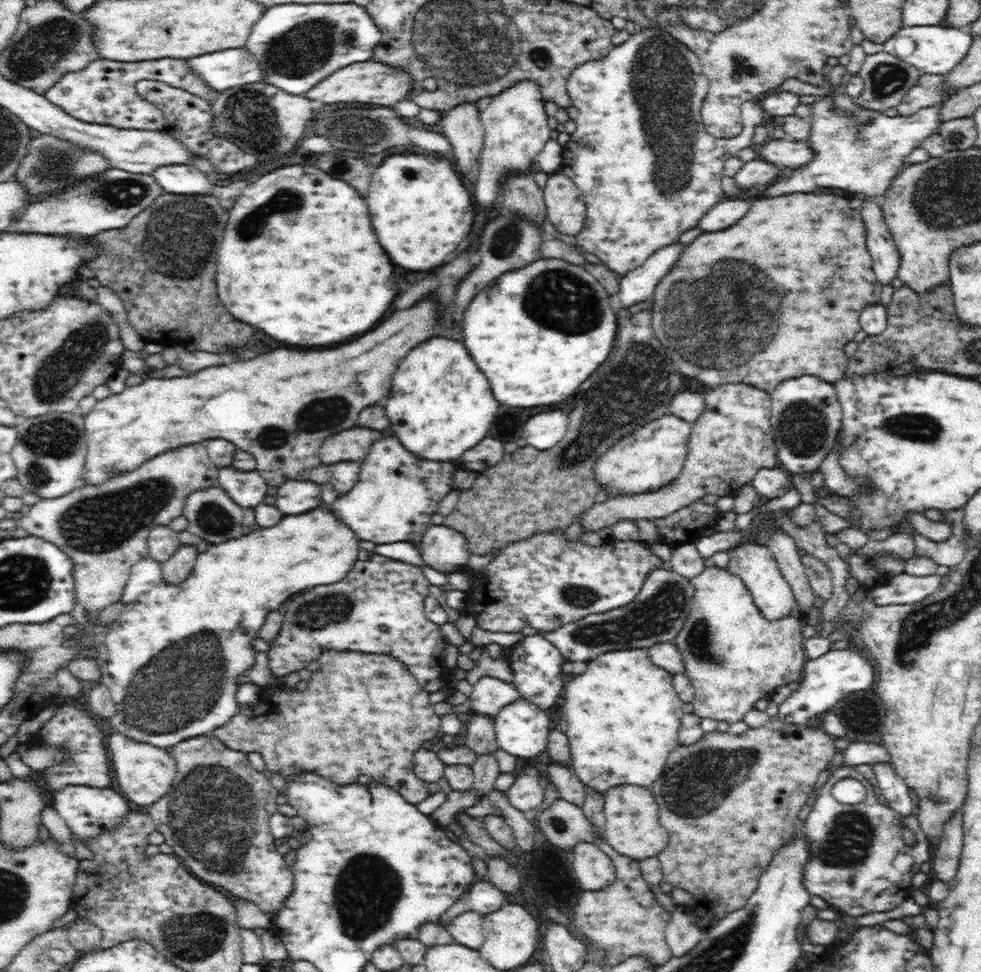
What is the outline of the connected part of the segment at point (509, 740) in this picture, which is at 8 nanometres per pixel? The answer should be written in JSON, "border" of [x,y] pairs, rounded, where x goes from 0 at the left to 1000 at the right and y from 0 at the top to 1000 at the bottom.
{"border":[[[530,717],[528,720],[513,726],[503,739],[506,761],[509,771],[524,779],[540,781],[558,772],[561,756],[561,739],[557,730]]]}

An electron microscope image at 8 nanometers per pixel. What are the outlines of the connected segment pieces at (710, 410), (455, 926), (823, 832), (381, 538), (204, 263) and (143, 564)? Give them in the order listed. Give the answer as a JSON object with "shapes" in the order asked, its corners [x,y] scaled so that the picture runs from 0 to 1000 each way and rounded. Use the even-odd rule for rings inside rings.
{"shapes":[[[[734,395],[718,406],[718,422],[706,434],[703,453],[701,453],[701,469],[695,486],[685,497],[671,504],[652,509],[634,509],[622,511],[619,515],[610,515],[603,523],[586,533],[585,538],[591,538],[597,546],[610,546],[617,541],[632,537],[632,535],[661,535],[677,533],[691,527],[708,514],[716,513],[720,508],[747,509],[754,501],[766,496],[776,481],[795,480],[792,473],[792,461],[786,445],[786,404],[764,395]]],[[[475,936],[462,944],[455,953],[461,962],[461,969],[488,977],[494,968],[492,942],[486,938]]],[[[859,788],[845,796],[827,834],[821,844],[821,863],[826,883],[819,895],[819,913],[852,932],[864,942],[879,942],[887,938],[905,938],[929,924],[932,913],[930,902],[938,897],[938,890],[948,883],[948,867],[939,853],[935,838],[917,838],[913,832],[895,826],[891,813],[875,827],[858,827],[848,818],[852,805],[864,798],[874,799],[872,788]],[[926,852],[934,860],[934,868],[924,868],[919,854]],[[915,879],[930,881],[929,896],[923,899],[911,893],[909,885]]],[[[388,449],[377,461],[377,467],[367,474],[365,496],[357,506],[348,508],[335,523],[340,526],[348,539],[359,544],[367,556],[377,556],[384,560],[399,558],[420,558],[430,553],[433,545],[440,540],[440,530],[445,527],[446,519],[457,508],[463,498],[463,488],[471,478],[468,474],[440,474],[416,465],[404,449]]],[[[166,198],[157,208],[147,214],[126,235],[104,238],[89,247],[99,253],[103,261],[89,274],[98,283],[104,294],[110,294],[126,310],[131,333],[138,337],[151,354],[189,356],[196,354],[202,361],[228,362],[232,356],[247,356],[259,344],[259,337],[243,331],[230,321],[220,300],[220,251],[227,247],[227,239],[233,217],[218,200],[188,201]]],[[[150,572],[135,583],[131,597],[125,607],[123,618],[126,621],[139,619],[147,609],[163,601],[165,595],[164,579]]]]}

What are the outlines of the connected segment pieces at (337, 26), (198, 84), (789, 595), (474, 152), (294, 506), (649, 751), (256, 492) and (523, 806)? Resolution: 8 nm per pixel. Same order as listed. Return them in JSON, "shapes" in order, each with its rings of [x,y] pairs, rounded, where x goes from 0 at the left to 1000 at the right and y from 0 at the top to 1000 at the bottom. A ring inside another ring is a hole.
{"shapes":[[[[360,2],[296,3],[272,8],[248,49],[265,63],[269,85],[299,98],[310,98],[346,70],[379,61],[388,38],[375,11]]],[[[106,60],[90,65],[84,72],[68,74],[45,95],[45,99],[71,119],[88,127],[112,129],[123,133],[165,135],[168,133],[166,115],[158,107],[145,101],[139,94],[139,85],[151,81],[186,91],[194,97],[205,99],[215,107],[221,104],[225,97],[214,92],[208,82],[192,69],[192,64],[188,60],[129,65]]],[[[762,558],[742,565],[741,569],[743,570],[741,586],[757,597],[769,616],[769,621],[781,638],[795,638],[806,633],[810,622],[807,606],[797,593],[793,579],[783,563]]],[[[471,106],[450,117],[446,128],[461,147],[463,167],[469,177],[477,177],[492,152],[494,134],[485,106]]],[[[316,494],[288,496],[282,502],[279,521],[291,531],[302,531],[302,529],[316,527],[316,524],[330,520],[326,501],[327,499]]],[[[657,667],[617,671],[606,679],[599,680],[597,690],[585,695],[575,706],[575,721],[574,725],[572,725],[574,738],[577,740],[577,758],[580,762],[582,788],[590,799],[590,802],[596,810],[603,811],[604,815],[609,815],[609,818],[614,819],[620,815],[620,812],[636,807],[663,811],[669,802],[672,802],[673,797],[677,794],[681,778],[692,767],[691,753],[693,753],[694,742],[697,737],[695,726],[697,726],[697,722],[693,720],[685,704],[685,692],[665,682],[665,678],[663,678],[663,674],[661,674],[661,670]]],[[[236,479],[222,484],[221,501],[226,502],[241,519],[260,522],[272,510],[272,496],[263,484],[249,485]]],[[[535,788],[526,798],[526,803],[516,815],[518,823],[530,835],[542,838],[546,829],[555,823],[556,813],[550,809],[550,795],[545,789]]]]}

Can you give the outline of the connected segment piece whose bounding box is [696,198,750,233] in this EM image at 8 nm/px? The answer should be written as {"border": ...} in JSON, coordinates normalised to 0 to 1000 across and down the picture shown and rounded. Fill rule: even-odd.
{"border":[[[741,204],[728,210],[718,221],[718,224],[714,225],[709,234],[715,235],[718,240],[738,237],[750,230],[754,224],[758,224],[762,214],[765,214],[765,210],[760,208],[760,205]]]}

